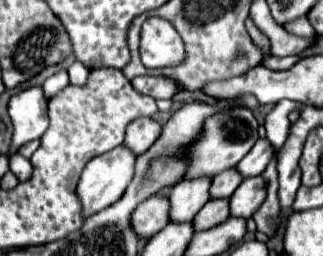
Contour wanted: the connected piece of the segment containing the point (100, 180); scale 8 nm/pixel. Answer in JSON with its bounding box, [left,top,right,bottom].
[78,147,136,217]

